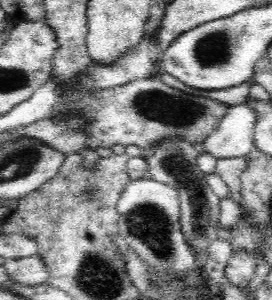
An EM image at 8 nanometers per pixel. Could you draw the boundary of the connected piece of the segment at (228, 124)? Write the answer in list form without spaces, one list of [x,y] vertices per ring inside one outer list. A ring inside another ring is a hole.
[[[241,106],[230,108],[218,128],[200,147],[200,152],[216,160],[245,158],[255,148],[254,113]]]

